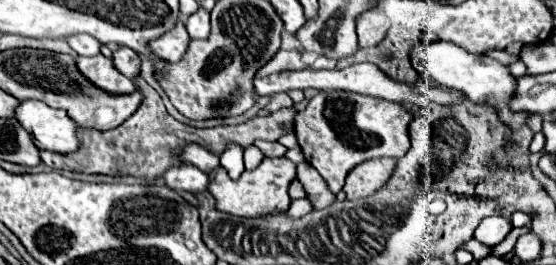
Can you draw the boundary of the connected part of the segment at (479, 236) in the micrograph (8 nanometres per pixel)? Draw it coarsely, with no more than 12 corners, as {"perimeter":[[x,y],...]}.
{"perimeter":[[504,216],[484,218],[474,238],[486,246],[500,244],[512,224]]}

